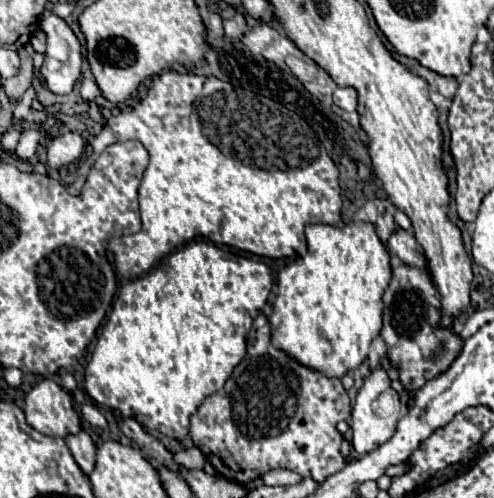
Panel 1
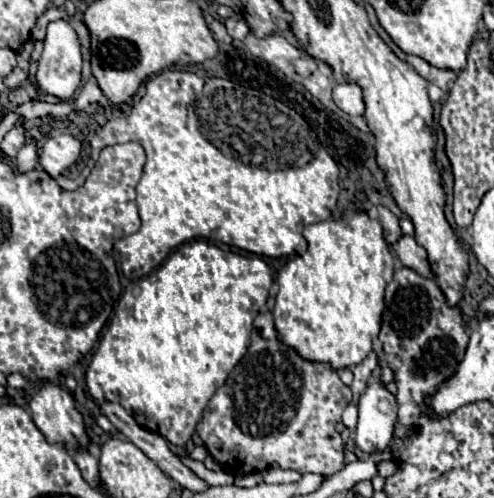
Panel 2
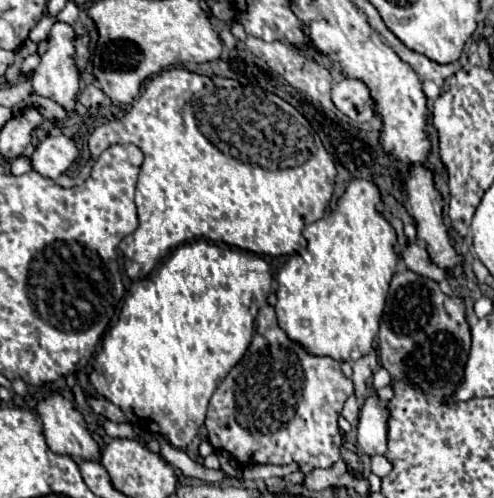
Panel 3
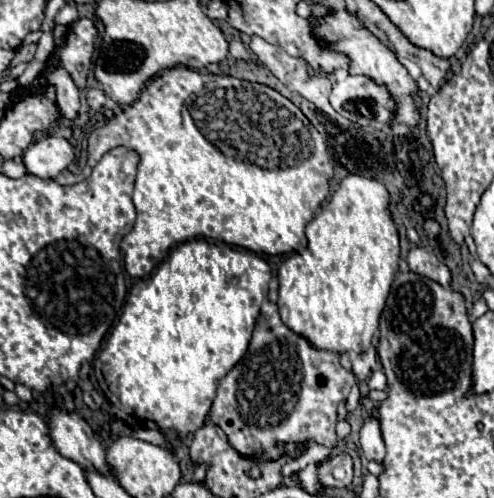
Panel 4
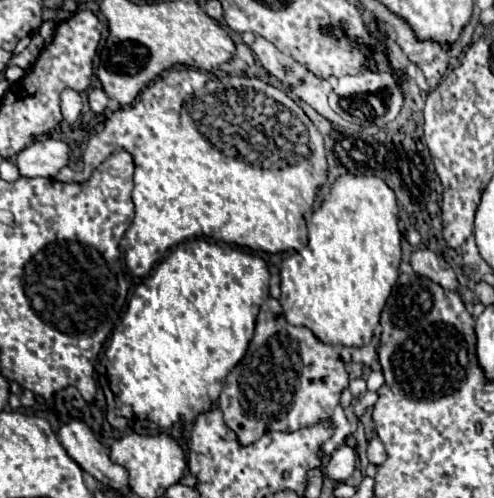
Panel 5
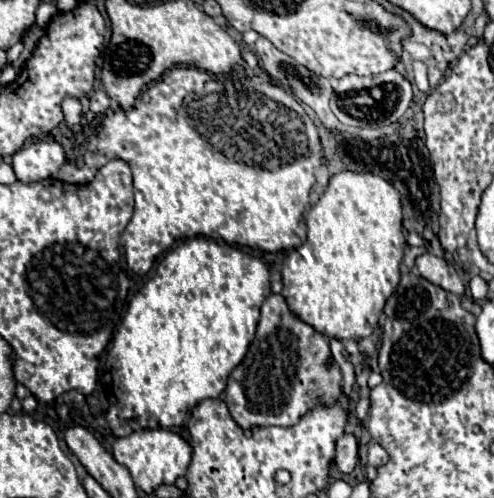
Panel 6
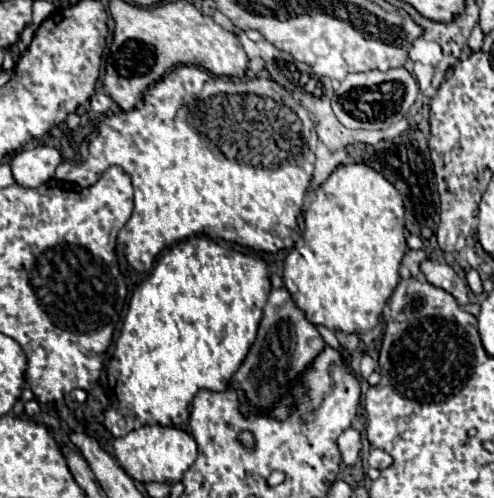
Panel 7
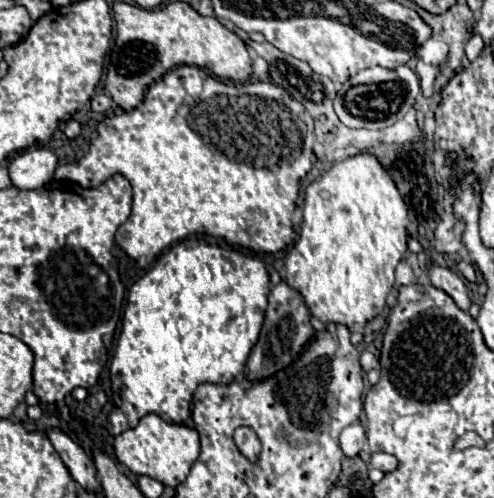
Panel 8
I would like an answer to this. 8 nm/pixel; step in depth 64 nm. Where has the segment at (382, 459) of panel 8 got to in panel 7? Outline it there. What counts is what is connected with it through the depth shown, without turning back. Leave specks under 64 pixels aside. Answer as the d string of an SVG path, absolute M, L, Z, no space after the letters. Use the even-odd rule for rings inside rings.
M370 450L370 454L368 454L368 464L370 464L372 468L382 470L382 468L386 468L388 464L392 464L392 458L390 458L390 454L386 454L384 450Z

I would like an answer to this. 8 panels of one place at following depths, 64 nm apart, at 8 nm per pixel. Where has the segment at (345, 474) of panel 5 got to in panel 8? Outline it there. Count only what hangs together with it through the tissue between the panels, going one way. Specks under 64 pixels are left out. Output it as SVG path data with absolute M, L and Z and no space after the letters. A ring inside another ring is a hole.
M354 422L350 424L346 430L342 430L340 434L340 446L342 446L342 452L346 458L356 458L358 452L362 450L366 442L366 434L364 434L364 426Z

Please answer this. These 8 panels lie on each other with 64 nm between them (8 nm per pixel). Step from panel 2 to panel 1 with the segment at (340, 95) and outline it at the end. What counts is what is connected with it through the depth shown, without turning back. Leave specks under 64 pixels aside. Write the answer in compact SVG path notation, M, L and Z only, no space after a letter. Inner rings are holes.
M336 88L334 104L346 112L356 110L356 90L354 88Z

